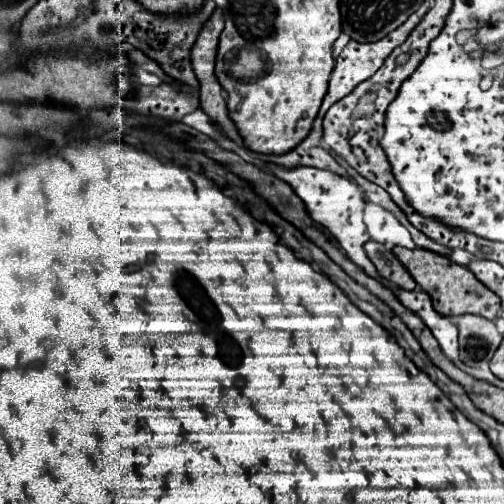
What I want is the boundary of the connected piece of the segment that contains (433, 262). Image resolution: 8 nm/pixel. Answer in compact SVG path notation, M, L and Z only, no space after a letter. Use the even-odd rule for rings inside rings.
M396 246L394 254L400 258L400 262L406 266L406 270L412 274L412 278L418 282L418 286L430 294L434 308L444 316L454 314L480 314L484 318L496 318L500 312L500 298L488 290L466 266L460 266L452 262L448 256L440 256L436 252L424 250L424 248L402 248Z

